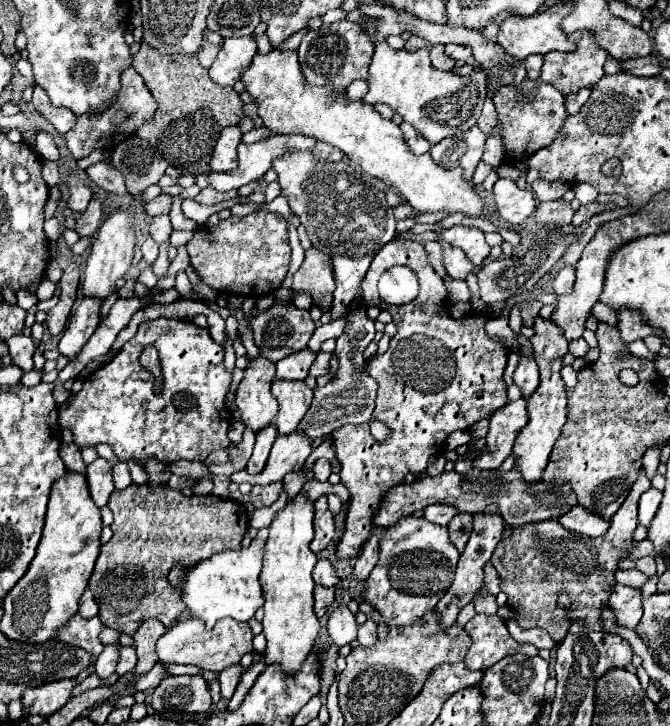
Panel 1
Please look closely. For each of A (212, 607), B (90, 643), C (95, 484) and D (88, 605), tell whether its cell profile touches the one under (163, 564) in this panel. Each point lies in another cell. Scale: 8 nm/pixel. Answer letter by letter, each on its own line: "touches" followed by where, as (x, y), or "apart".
A: touches (192, 567)
B: touches (101, 621)
C: touches (109, 497)
D: touches (94, 600)

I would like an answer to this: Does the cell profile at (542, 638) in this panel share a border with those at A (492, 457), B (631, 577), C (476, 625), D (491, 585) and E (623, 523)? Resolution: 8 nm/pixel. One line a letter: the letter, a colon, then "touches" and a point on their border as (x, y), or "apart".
A: apart
B: apart
C: touches (516, 639)
D: apart
E: touches (533, 628)

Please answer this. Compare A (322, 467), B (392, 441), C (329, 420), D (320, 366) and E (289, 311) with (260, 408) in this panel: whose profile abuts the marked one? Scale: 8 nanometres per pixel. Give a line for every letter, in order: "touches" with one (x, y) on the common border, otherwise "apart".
A: apart
B: apart
C: apart
D: apart
E: touches (268, 359)

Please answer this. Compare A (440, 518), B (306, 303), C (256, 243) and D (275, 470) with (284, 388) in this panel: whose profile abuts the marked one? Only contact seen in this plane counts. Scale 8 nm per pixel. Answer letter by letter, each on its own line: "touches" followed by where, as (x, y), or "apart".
A: apart
B: apart
C: apart
D: touches (287, 434)

